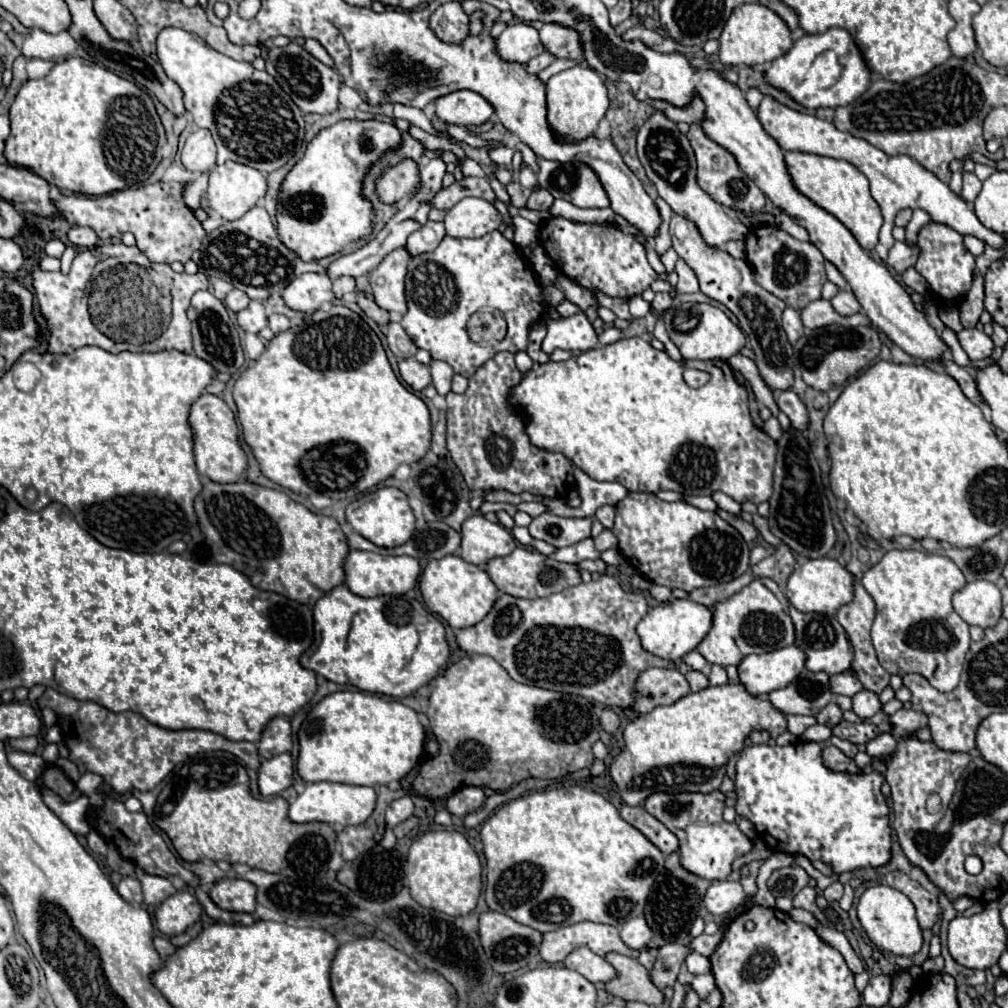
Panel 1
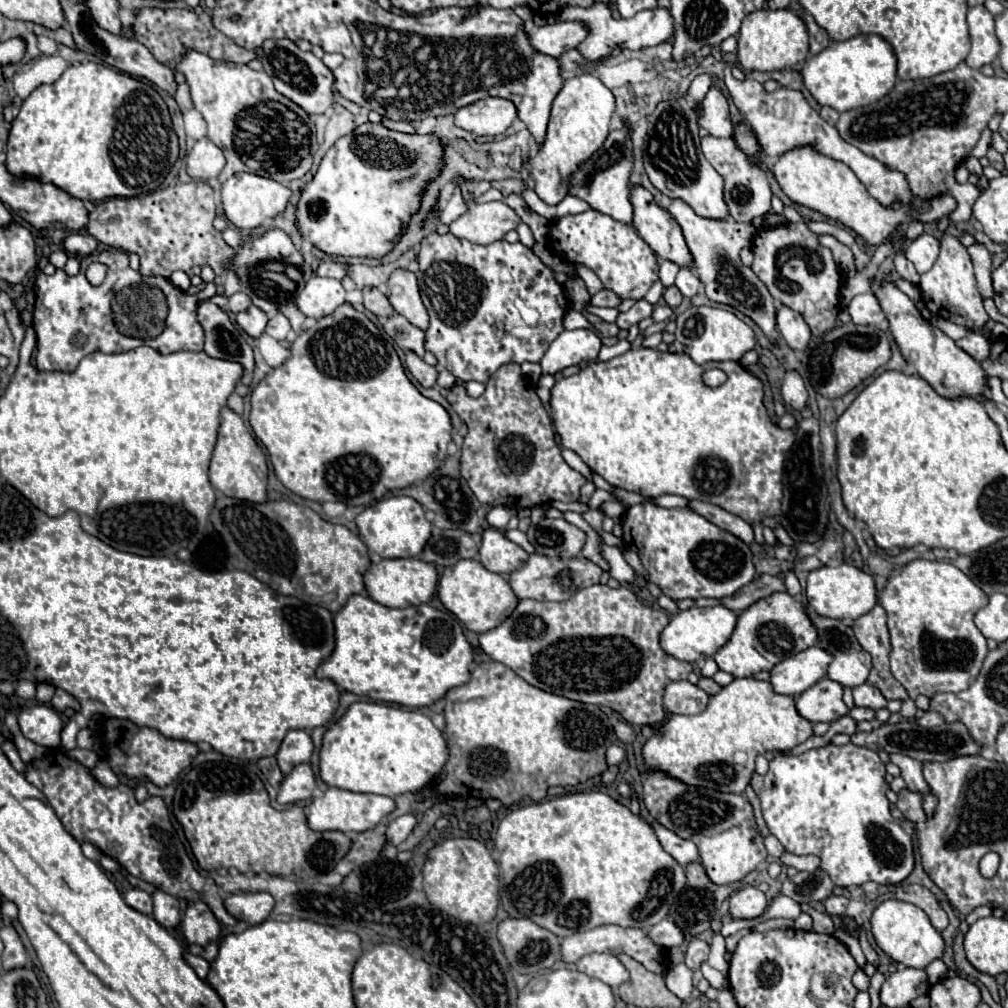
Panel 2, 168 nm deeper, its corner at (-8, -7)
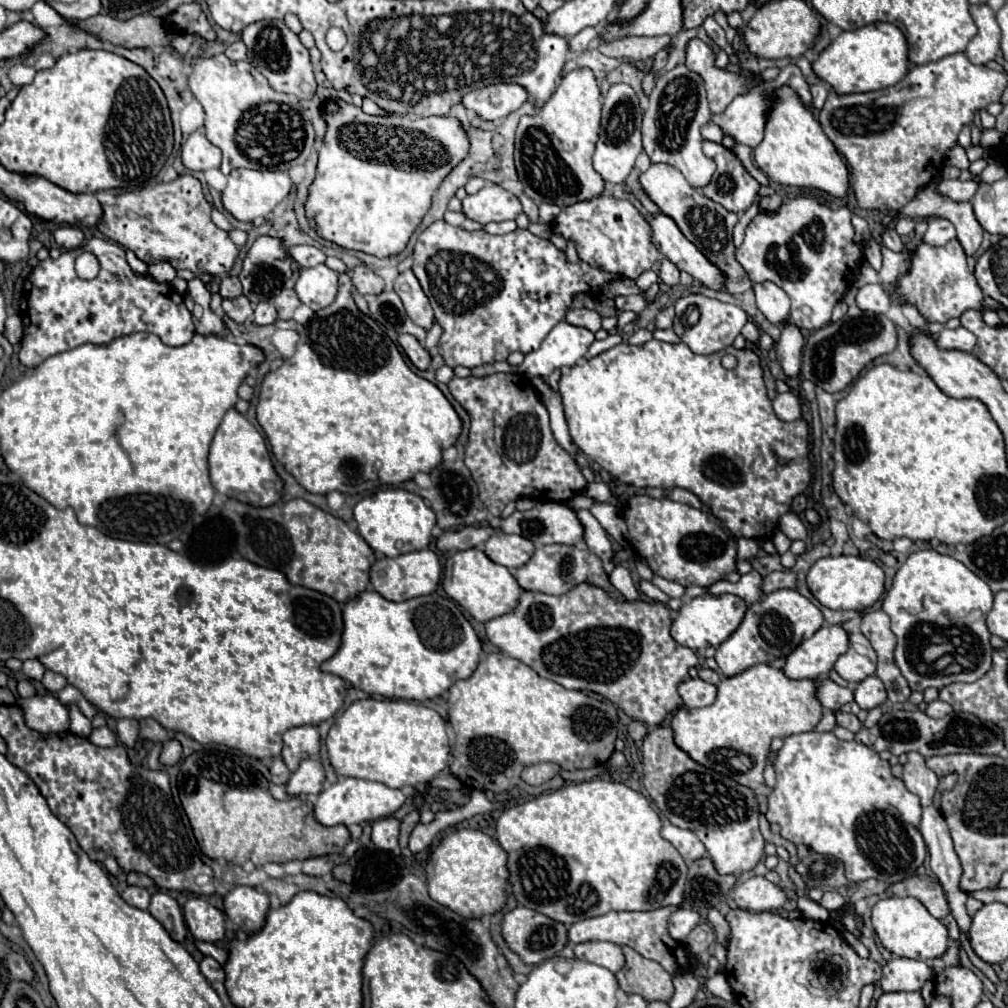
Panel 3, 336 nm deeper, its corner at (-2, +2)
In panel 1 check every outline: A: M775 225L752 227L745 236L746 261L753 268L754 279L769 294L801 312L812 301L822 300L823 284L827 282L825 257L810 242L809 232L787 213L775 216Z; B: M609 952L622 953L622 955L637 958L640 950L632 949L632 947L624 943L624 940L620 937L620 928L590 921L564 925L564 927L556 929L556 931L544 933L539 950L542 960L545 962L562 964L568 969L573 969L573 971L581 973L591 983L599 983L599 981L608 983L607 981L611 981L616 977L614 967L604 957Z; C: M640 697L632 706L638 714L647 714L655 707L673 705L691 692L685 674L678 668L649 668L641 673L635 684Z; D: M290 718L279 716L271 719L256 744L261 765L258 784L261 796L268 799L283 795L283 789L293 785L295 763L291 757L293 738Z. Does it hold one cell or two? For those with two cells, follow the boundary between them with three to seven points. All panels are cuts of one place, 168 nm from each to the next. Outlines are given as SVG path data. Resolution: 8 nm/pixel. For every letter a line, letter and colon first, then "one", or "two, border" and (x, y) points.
A: two, border (775, 225), (778, 225), (796, 238), (809, 242)
B: two, border (603, 956), (586, 946), (578, 946), (562, 963)
C: one
D: two, border (289, 753), (283, 752), (275, 754), (271, 758), (262, 759)

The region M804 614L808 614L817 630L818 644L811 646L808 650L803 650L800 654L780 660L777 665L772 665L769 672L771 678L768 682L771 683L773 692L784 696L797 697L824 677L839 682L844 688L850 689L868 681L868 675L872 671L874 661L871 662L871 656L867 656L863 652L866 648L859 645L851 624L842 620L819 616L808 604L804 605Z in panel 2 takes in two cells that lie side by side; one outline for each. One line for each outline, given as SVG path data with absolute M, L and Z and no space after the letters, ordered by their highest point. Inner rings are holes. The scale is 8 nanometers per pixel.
M808 604L804 605L804 614L808 614L809 619L817 630L818 644L816 646L826 650L833 657L833 661L828 667L827 677L830 680L834 680L834 682L839 682L844 688L848 687L850 689L868 681L868 675L872 671L874 661L871 662L871 656L867 656L863 652L866 648L859 645L851 624L842 620L819 616Z
M814 645L772 665L768 682L775 694L797 697L817 681L827 677L832 661L831 654Z

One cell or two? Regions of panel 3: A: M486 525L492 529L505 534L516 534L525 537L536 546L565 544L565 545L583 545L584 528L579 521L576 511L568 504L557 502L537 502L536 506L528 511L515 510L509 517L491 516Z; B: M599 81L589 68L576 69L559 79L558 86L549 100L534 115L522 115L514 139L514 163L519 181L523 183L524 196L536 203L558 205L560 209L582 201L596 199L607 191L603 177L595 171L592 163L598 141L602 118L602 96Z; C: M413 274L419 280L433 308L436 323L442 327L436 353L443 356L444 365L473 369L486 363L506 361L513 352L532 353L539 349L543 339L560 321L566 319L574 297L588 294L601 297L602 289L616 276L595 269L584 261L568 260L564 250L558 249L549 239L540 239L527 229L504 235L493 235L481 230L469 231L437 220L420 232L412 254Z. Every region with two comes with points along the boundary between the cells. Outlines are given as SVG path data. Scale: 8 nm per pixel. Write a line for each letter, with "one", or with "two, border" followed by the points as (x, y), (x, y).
A: one
B: one
C: one

